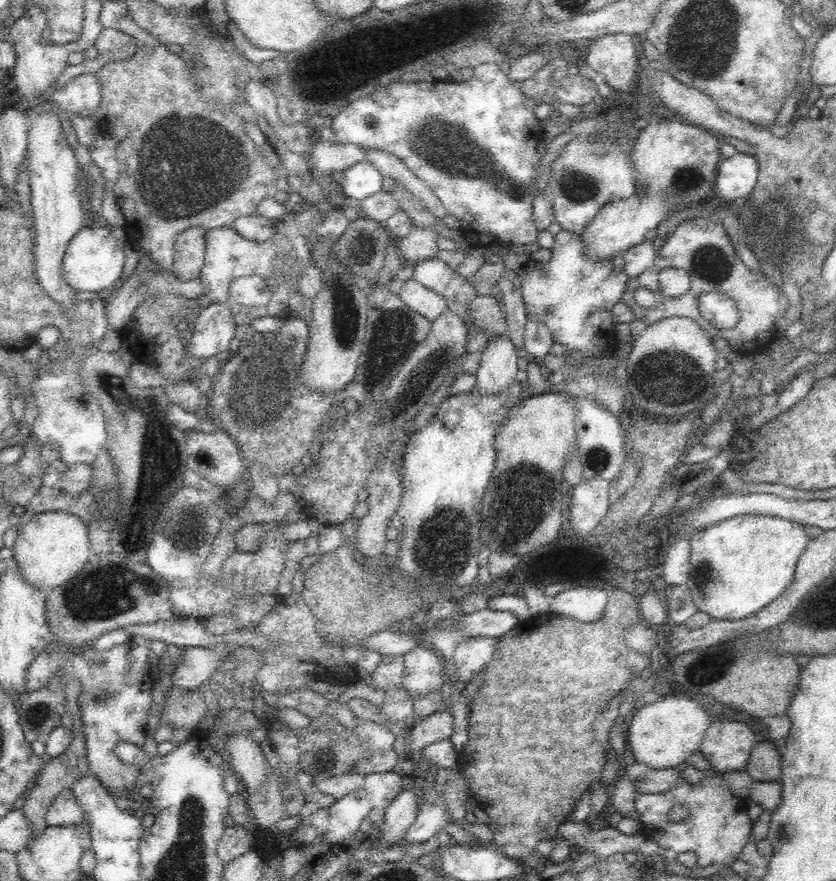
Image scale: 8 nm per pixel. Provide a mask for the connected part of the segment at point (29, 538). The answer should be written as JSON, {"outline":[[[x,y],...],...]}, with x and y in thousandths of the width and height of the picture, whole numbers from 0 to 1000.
{"outline":[[[59,580],[42,582],[36,593],[20,600],[20,611],[16,617],[13,639],[22,650],[41,667],[56,671],[81,662],[93,653],[111,631],[105,600],[99,590],[81,581]]]}

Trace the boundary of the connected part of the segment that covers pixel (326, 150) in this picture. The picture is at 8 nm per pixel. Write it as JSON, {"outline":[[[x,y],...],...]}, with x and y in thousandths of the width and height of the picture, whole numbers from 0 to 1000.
{"outline":[[[378,157],[371,171],[372,190],[406,200],[419,188],[435,183],[438,177],[438,170],[426,163],[409,163],[404,160],[386,160]]]}

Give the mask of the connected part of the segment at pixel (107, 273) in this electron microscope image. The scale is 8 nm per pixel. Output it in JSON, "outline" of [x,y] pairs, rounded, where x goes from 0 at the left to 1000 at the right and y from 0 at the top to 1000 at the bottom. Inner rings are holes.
{"outline":[[[99,257],[83,275],[75,293],[79,321],[96,336],[109,336],[136,325],[148,306],[147,277],[133,264],[133,258]]]}

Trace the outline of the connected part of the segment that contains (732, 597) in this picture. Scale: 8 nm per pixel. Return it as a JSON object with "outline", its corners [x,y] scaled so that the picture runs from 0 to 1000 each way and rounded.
{"outline":[[[885,583],[876,588],[858,593],[853,596],[847,596],[841,600],[835,600],[825,606],[825,622],[827,627],[827,645],[824,649],[824,656],[821,664],[823,665],[823,671],[829,679],[830,686],[835,689],[837,695],[848,697],[852,703],[866,703],[866,704],[888,704],[895,699],[903,698],[904,695],[911,692],[911,690],[917,689],[919,686],[926,683],[931,677],[937,672],[943,670],[943,665],[947,663],[950,656],[951,647],[953,645],[953,639],[956,633],[962,627],[964,616],[967,615],[967,608],[962,604],[962,597],[952,593],[947,593],[945,589],[933,588],[931,586],[914,586],[911,583]]]}

